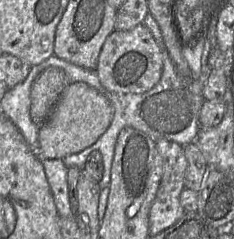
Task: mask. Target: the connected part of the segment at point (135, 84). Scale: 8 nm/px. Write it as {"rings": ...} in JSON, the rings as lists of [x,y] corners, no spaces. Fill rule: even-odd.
{"rings":[[[144,23],[127,31],[114,30],[102,46],[96,68],[105,90],[118,94],[140,94],[151,90],[160,81],[162,71],[162,53]]]}

